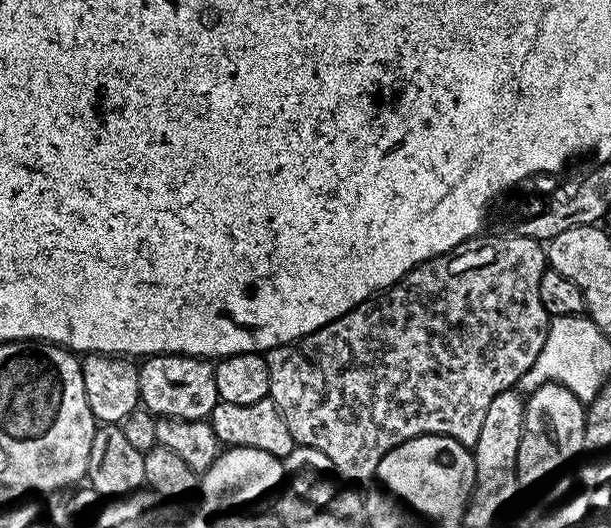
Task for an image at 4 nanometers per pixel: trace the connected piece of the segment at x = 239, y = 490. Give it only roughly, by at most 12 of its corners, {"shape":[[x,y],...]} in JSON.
{"shape":[[228,446],[200,474],[209,506],[251,507],[283,483],[282,458]]}

